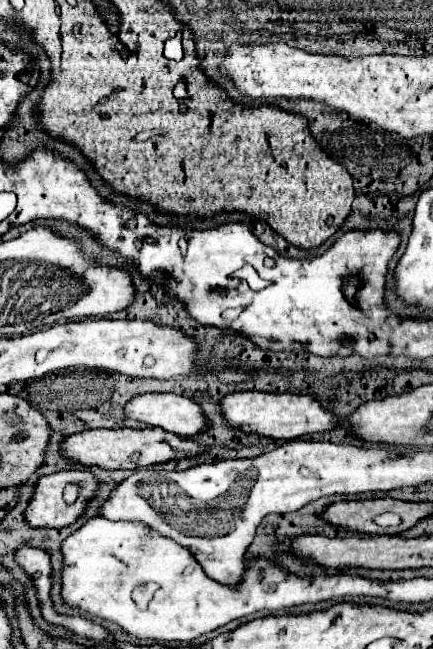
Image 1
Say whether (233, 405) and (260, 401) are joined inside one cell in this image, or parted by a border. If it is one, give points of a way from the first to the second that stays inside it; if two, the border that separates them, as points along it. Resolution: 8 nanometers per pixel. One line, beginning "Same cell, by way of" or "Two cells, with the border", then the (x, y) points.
Same cell, by way of (246, 407)

